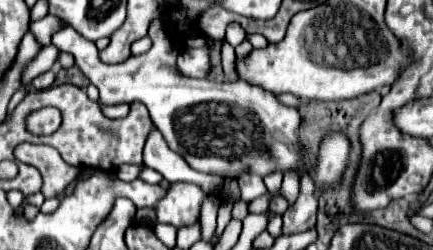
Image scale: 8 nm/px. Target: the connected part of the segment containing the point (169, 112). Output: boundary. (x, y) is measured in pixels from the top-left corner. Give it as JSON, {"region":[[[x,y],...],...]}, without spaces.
{"region":[[[153,20],[149,26],[149,38],[153,44],[147,54],[131,56],[121,64],[101,62],[95,42],[85,40],[71,26],[55,32],[53,44],[61,52],[71,52],[75,56],[75,64],[99,88],[101,104],[115,106],[131,104],[135,100],[143,102],[167,146],[183,156],[197,172],[223,178],[239,178],[241,174],[269,176],[273,172],[301,172],[299,198],[283,214],[283,234],[297,234],[313,228],[317,218],[317,196],[313,196],[313,180],[309,180],[309,170],[305,170],[305,158],[297,136],[299,112],[279,102],[275,94],[251,86],[245,80],[239,84],[215,84],[211,96],[211,84],[207,84],[205,78],[197,80],[179,74],[175,64],[179,48],[161,20]]]}

